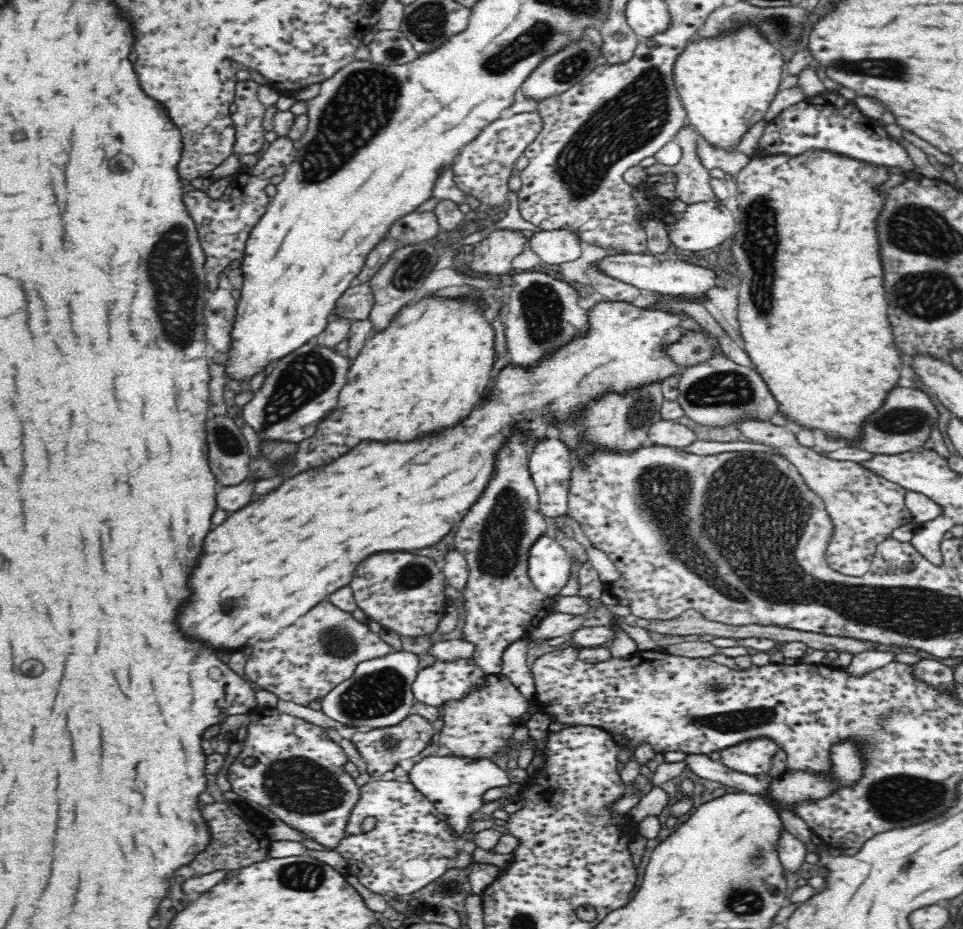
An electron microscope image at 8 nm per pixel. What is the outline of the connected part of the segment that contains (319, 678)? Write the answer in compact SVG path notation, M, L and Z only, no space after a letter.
M328 600L320 602L306 616L300 617L293 625L287 626L269 641L258 641L252 654L246 656L246 674L250 680L264 690L269 690L280 700L292 701L308 707L310 702L325 697L336 686L354 676L357 666L364 661L382 658L394 652L394 648L373 632L368 624L358 621L350 612L342 611Z

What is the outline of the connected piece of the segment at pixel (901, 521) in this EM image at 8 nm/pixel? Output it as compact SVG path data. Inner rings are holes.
M742 416L734 423L750 440L781 452L799 470L806 485L822 499L834 527L826 550L826 561L831 570L844 576L864 576L875 561L878 544L890 537L892 530L912 521L904 500L907 490L902 486L879 477L858 463L832 460L805 447L798 443L794 427L776 425L770 418L762 420L757 416Z

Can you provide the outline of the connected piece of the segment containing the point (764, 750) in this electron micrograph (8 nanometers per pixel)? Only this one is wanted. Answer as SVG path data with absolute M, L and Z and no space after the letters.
M748 738L734 746L719 751L720 762L732 770L744 774L764 774L770 770L772 756L779 749L771 738Z

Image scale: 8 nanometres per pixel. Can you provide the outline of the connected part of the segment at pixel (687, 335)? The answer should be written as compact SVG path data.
M682 328L682 337L674 343L662 346L662 351L678 365L688 368L709 361L716 349L720 349L718 339L704 328Z

